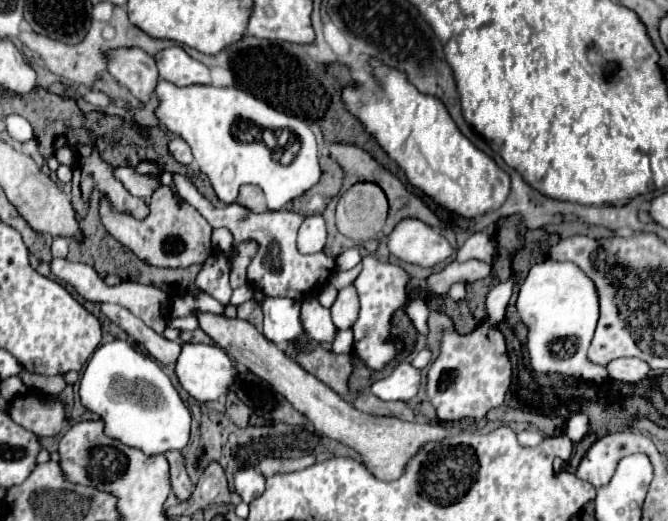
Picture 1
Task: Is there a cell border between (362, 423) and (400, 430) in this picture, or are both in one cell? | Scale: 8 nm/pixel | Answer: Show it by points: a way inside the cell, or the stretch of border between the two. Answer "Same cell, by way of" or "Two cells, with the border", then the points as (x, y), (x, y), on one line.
Same cell, by way of (381, 429)

